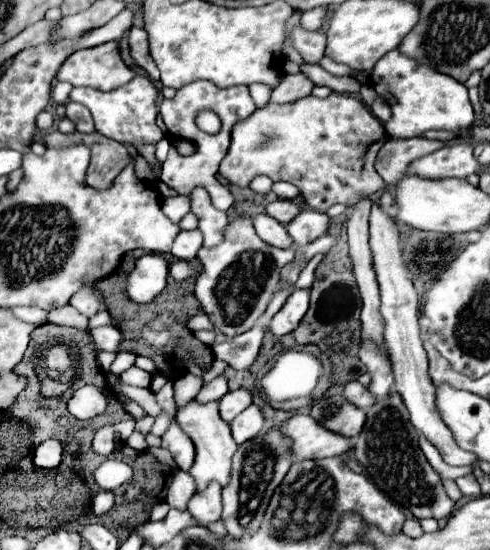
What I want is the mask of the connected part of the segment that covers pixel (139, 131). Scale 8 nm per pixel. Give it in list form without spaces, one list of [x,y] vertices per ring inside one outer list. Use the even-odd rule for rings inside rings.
[[[136,75],[133,80],[131,80],[131,86],[125,84],[111,92],[101,92],[101,90],[93,90],[93,88],[73,88],[69,100],[79,102],[87,108],[99,108],[99,110],[93,110],[95,130],[121,144],[131,144],[133,148],[139,146],[139,154],[145,154],[147,162],[151,162],[155,172],[159,172],[159,162],[155,160],[155,152],[153,152],[155,146],[141,146],[141,144],[157,144],[163,138],[163,132],[155,124],[157,114],[159,114],[159,110],[157,110],[158,93],[153,82],[147,76]],[[133,84],[137,84],[137,86],[133,86]]]

